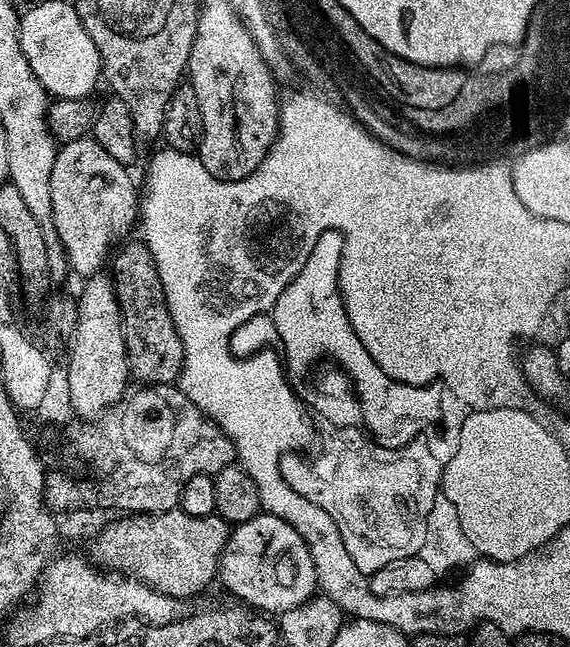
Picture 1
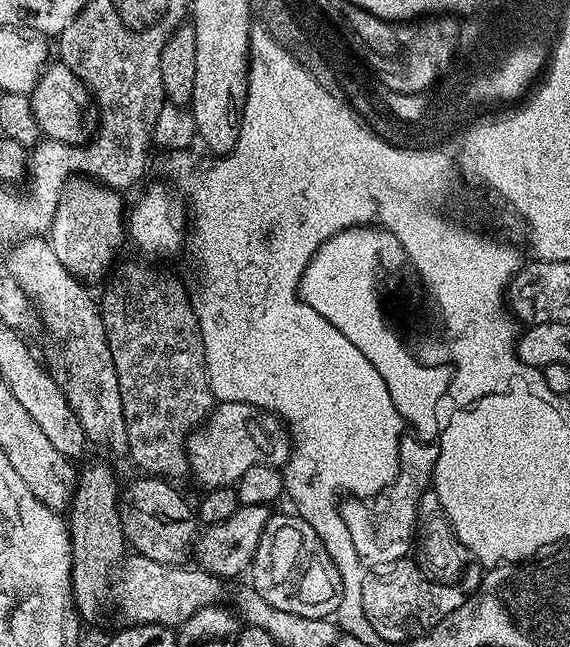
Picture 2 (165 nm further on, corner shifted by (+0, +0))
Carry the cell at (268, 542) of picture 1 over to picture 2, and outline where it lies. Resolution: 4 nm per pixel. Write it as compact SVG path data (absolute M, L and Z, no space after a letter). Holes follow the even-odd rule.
M295 514L269 515L268 525L258 542L258 550L252 559L251 576L251 587L255 588L256 593L262 598L266 598L270 606L278 606L278 610L287 610L289 614L302 614L302 618L328 618L339 609L342 578L338 574L338 566L334 566L326 546L322 546L316 531L301 516Z

